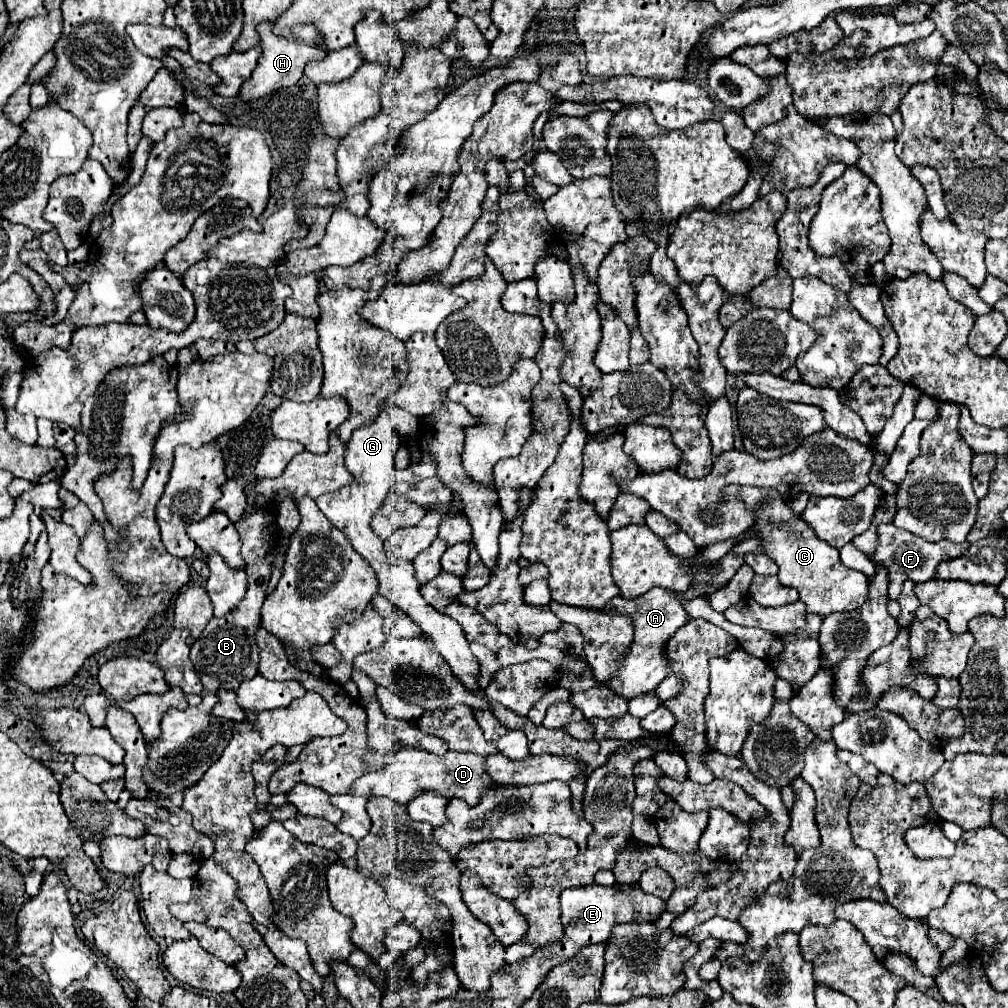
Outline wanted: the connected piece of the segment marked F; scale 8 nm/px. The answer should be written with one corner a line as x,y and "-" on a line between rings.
880,524
878,526
878,546
876,552
872,554
872,562
884,566
888,570
890,576
890,584
888,584
888,594
892,600
896,600
900,596
902,584
904,580
912,580
912,582
928,582
932,580
932,576
936,574
936,566
944,560
950,558
958,558
968,550
968,542
964,544
952,544
948,540
940,540
940,542
928,542
924,538
914,536
912,532
900,530
894,524

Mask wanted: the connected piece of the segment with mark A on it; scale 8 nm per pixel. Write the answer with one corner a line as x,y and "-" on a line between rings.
652,588
652,592
646,592
646,596
640,596
636,600
622,600
616,596
612,602
604,604
600,610
604,614
626,614
634,620
634,640
630,646
630,654
624,658
624,662
616,668
612,674
612,680
604,684
608,690
616,692
618,696
624,696
626,700
632,700
644,692
652,692
658,688
658,684
668,676
668,666
664,658
664,646
674,636
678,628
682,628
688,622
688,614
682,608
682,602
664,588

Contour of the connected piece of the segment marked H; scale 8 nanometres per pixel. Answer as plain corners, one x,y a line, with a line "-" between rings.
272,22
258,24
258,34
262,38
262,42
260,42
260,46
262,46
260,62
256,64
256,68
252,72
252,78
248,78
248,82
244,82
242,88
240,88
240,98
248,100
248,102
264,98
264,96
268,96
268,94
272,94
272,92
276,92
280,88
294,86
302,78
306,62
310,62
310,60
322,60
326,56
324,48
314,46
314,42
318,40
318,30
314,26
298,26
294,30
294,34
302,42
292,42
292,40
280,42
280,36
274,36
274,32
272,32

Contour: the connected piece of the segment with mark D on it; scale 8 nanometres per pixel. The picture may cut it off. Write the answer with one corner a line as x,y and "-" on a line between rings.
406,748
400,750
394,758
392,764
378,772
368,772
360,780
352,784
352,796
386,796
392,798
398,804
408,804
412,798
416,798
420,792
436,792
444,798
460,798
466,804
474,806
482,790
492,786
494,782
486,774
486,762
482,756
476,754
458,754
458,752
448,752
446,756
436,756
430,752
422,752
418,748

